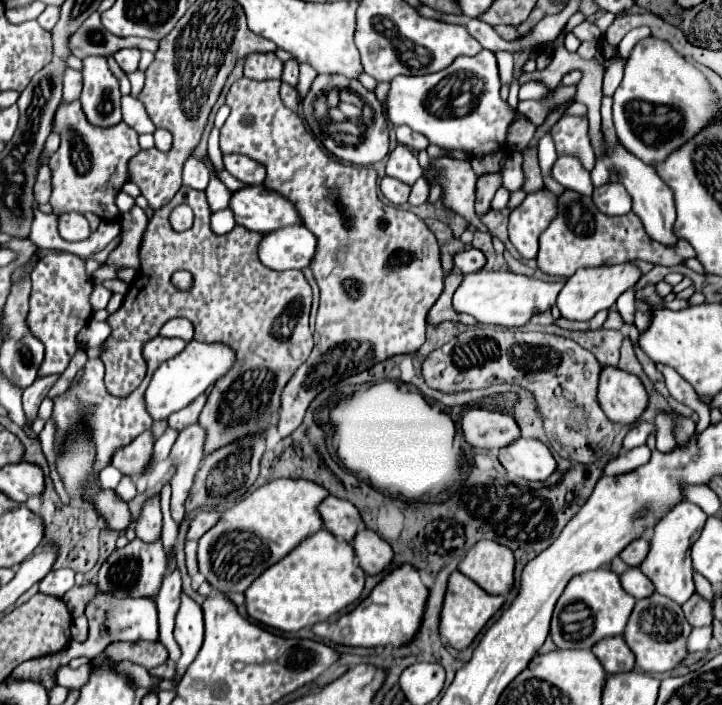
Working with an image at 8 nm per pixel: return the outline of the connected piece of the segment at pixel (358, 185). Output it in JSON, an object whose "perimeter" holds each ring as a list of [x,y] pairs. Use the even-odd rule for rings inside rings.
{"perimeter":[[[246,77],[234,81],[226,95],[230,117],[220,129],[220,151],[224,155],[244,153],[264,163],[268,171],[266,187],[288,197],[300,211],[306,229],[312,231],[318,239],[316,257],[312,261],[312,273],[320,287],[314,349],[282,391],[282,415],[278,423],[278,433],[280,437],[288,437],[300,427],[306,409],[318,393],[394,355],[416,353],[422,347],[426,339],[426,313],[442,293],[444,269],[440,265],[440,247],[426,223],[412,212],[409,215],[407,210],[404,210],[404,215],[397,215],[398,208],[386,211],[378,196],[378,175],[372,167],[357,168],[332,161],[332,155],[308,131],[304,121],[282,105],[278,95],[280,83],[280,79],[252,81]],[[340,186],[344,186],[344,201],[340,203],[338,191],[336,211],[336,189],[340,189]]]}

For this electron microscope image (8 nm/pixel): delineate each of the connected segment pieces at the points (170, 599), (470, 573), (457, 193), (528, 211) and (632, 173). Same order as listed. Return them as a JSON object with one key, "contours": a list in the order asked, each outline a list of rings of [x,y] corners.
{"contours":[[[[176,567],[172,573],[164,577],[164,583],[156,595],[158,603],[158,617],[160,617],[160,643],[168,647],[170,659],[178,661],[180,659],[180,647],[172,637],[174,629],[174,615],[178,609],[178,599],[182,591],[182,581],[180,581],[180,569]]],[[[478,541],[458,569],[486,593],[506,595],[514,587],[514,567],[516,559],[508,547],[496,541]]],[[[454,157],[430,159],[430,165],[422,177],[430,185],[434,183],[442,189],[442,205],[446,209],[462,215],[480,231],[488,232],[480,217],[474,213],[478,175],[474,173],[470,161],[460,161]]],[[[550,191],[530,193],[530,195],[526,195],[524,203],[520,203],[516,209],[512,209],[510,221],[508,221],[508,235],[510,235],[512,245],[518,249],[518,253],[524,259],[534,259],[536,257],[536,253],[538,253],[538,237],[550,225],[554,215],[556,215],[556,195],[550,193]]],[[[602,137],[602,155],[596,157],[596,165],[592,169],[592,183],[596,187],[608,183],[612,179],[612,175],[618,179],[618,183],[622,183],[626,187],[626,191],[632,197],[632,211],[636,215],[640,215],[646,233],[664,245],[674,245],[678,239],[672,233],[672,225],[676,219],[676,211],[674,211],[674,197],[670,187],[658,177],[658,173],[646,165],[642,159],[636,159],[636,155],[632,155],[620,141],[616,145],[608,145],[606,137]]]]}

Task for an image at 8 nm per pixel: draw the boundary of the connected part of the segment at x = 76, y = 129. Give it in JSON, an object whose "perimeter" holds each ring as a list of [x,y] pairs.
{"perimeter":[[[80,101],[60,103],[56,109],[52,131],[60,135],[60,149],[50,157],[52,169],[52,197],[50,205],[54,213],[94,213],[106,221],[118,221],[120,211],[114,205],[114,197],[128,181],[128,161],[140,151],[138,133],[126,123],[116,127],[92,127],[88,123]]]}

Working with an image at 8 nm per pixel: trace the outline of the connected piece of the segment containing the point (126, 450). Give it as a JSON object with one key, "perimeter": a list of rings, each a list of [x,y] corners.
{"perimeter":[[[144,431],[128,447],[122,447],[120,451],[116,451],[116,455],[112,455],[112,465],[124,475],[142,471],[150,461],[152,445],[154,445],[152,431]]]}

